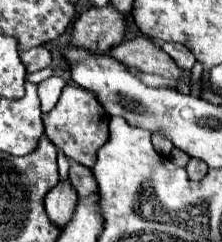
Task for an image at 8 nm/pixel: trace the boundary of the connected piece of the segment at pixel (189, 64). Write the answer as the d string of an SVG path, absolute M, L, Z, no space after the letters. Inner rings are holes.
M163 43L161 45L173 59L175 59L175 63L177 63L177 67L181 69L181 71L191 71L193 69L193 65L195 65L195 55L187 49L187 47L183 47L183 45L179 45L179 43Z

